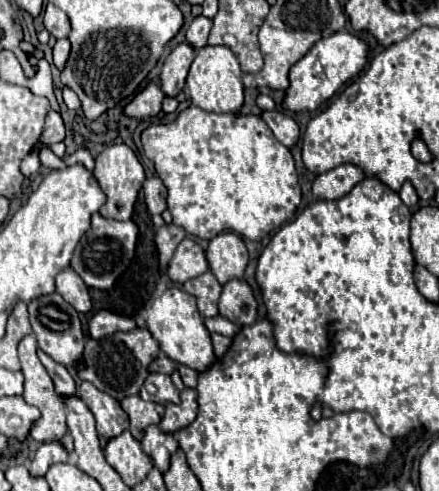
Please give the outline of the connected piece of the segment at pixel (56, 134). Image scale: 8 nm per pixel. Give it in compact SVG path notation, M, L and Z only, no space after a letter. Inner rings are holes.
M50 110L50 114L46 116L46 124L44 124L44 132L42 132L40 140L46 142L46 144L64 140L64 122L62 122L62 118L60 118L58 112Z

